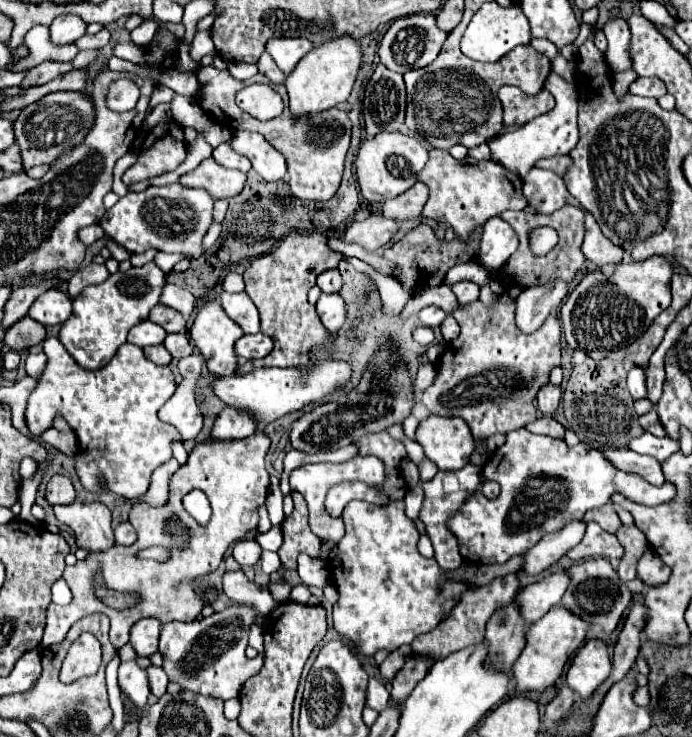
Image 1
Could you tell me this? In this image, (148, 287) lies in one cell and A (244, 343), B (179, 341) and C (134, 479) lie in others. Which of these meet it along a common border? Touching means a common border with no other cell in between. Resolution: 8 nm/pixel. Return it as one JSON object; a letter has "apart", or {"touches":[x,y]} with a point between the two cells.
{"A":"apart","B":"apart","C":{"touches":[77,361]}}

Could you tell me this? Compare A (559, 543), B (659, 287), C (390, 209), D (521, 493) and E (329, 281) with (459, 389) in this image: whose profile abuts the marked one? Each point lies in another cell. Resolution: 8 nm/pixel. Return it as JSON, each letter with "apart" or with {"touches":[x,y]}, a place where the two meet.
{"A":"apart","B":{"touches":[561,326]},"C":"apart","D":{"touches":[515,429]},"E":"apart"}

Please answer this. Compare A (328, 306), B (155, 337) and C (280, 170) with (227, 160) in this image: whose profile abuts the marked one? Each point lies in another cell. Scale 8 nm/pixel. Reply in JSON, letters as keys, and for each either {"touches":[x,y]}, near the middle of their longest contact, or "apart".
{"A":"apart","B":"apart","C":{"touches":[241,154]}}

